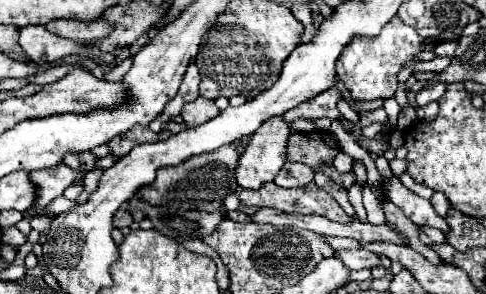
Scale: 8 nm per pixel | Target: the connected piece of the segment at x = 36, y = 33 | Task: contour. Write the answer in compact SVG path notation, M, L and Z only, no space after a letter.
M45 26L19 28L19 38L21 38L19 46L23 48L25 56L37 64L47 64L47 62L65 58L69 54L79 54L79 52L101 54L99 48L87 48L87 46L81 46L79 42L59 38L47 32Z

